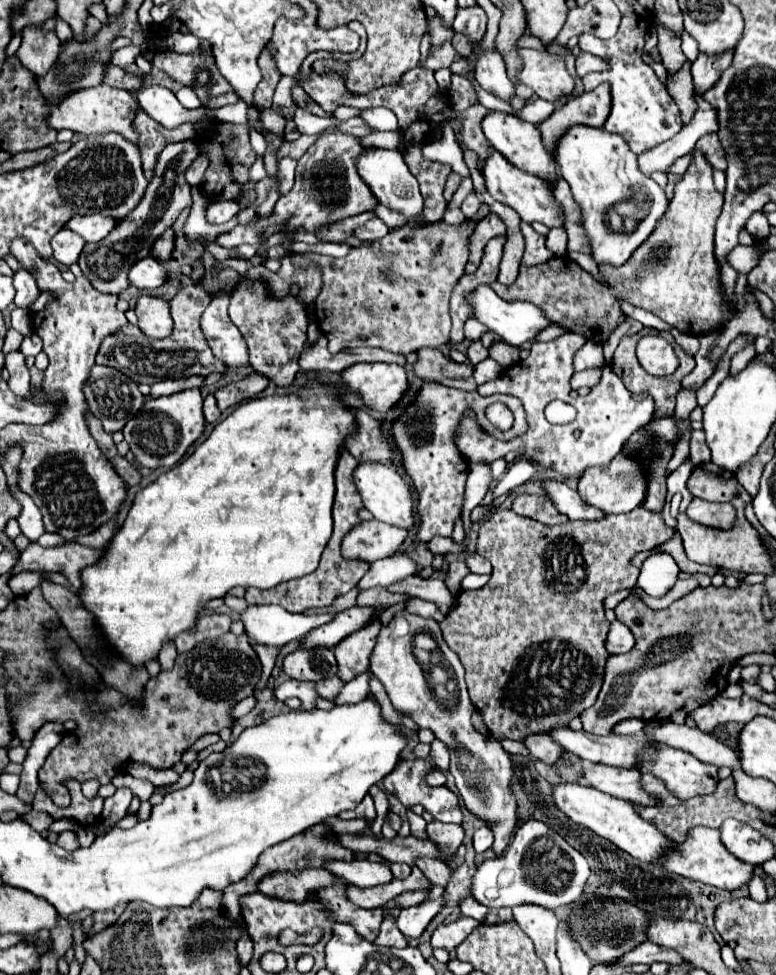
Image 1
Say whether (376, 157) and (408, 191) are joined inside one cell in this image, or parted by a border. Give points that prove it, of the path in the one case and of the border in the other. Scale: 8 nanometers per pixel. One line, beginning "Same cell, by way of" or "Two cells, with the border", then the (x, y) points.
Same cell, by way of (389, 178)

